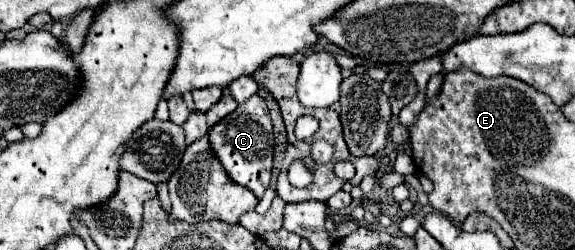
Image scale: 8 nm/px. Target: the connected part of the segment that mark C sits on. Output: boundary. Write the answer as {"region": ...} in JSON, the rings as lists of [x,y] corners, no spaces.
{"region":[[[254,94],[250,100],[246,100],[242,106],[238,106],[232,114],[228,114],[224,120],[220,120],[210,132],[210,142],[214,152],[218,154],[224,170],[228,176],[240,184],[250,188],[258,198],[264,196],[266,188],[270,186],[270,174],[272,174],[272,152],[274,152],[274,134],[272,134],[272,122],[266,108],[266,102]]]}

